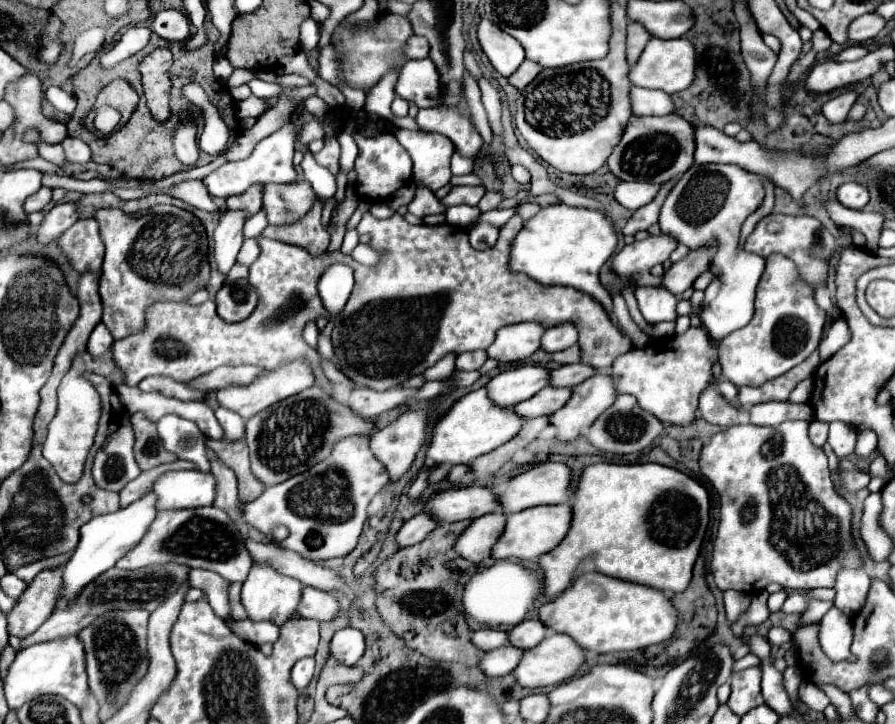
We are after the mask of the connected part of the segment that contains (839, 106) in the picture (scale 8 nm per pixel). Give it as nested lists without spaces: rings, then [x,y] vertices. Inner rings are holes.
[[[847,89],[843,95],[827,101],[827,103],[823,105],[823,115],[825,115],[829,121],[833,121],[833,123],[845,121],[847,113],[849,113],[851,105],[857,101],[857,97],[859,97],[859,93],[857,93],[855,89]]]

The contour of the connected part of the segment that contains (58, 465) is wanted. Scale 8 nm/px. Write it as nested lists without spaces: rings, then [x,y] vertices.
[[[111,351],[107,355],[103,355],[101,359],[93,359],[89,357],[81,357],[73,361],[73,371],[69,371],[61,380],[57,390],[58,407],[55,419],[49,423],[47,438],[43,445],[44,458],[53,465],[53,469],[57,471],[57,475],[67,481],[67,483],[75,483],[79,481],[81,473],[83,473],[83,465],[87,459],[87,453],[93,445],[95,433],[97,433],[97,421],[101,415],[101,403],[97,395],[89,395],[89,397],[79,397],[79,389],[81,393],[87,391],[87,379],[83,375],[83,371],[93,371],[97,375],[113,375],[115,385],[123,383],[123,375],[121,371],[115,367],[113,355]]]

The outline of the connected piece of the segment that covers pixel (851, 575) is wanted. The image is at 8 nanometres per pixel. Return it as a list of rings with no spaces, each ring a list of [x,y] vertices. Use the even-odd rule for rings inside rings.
[[[863,569],[841,571],[837,575],[837,585],[835,585],[835,591],[837,591],[835,607],[845,615],[857,615],[865,605],[869,585],[871,585],[871,579]]]

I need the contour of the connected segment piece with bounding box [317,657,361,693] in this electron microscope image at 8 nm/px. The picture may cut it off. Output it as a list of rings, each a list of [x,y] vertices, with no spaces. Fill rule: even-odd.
[[[331,657],[327,659],[321,675],[319,675],[319,683],[317,683],[317,691],[325,691],[329,685],[335,683],[357,683],[361,679],[361,671],[355,667],[343,667],[339,663],[335,663]]]

